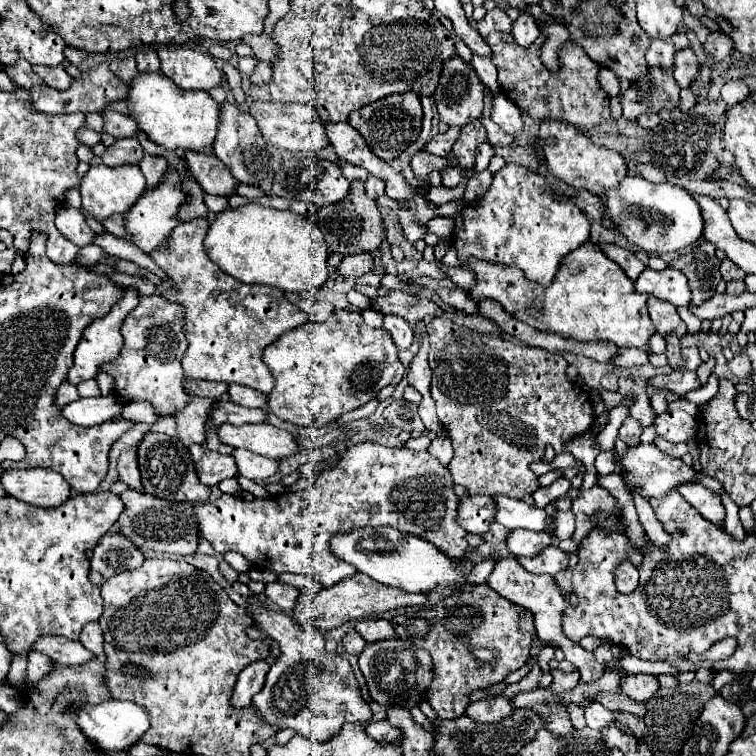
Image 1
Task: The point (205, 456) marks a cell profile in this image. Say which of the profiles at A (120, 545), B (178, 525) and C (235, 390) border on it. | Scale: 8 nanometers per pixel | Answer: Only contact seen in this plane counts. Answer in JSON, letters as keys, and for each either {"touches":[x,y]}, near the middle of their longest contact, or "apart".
{"A":"apart","B":"apart","C":"apart"}

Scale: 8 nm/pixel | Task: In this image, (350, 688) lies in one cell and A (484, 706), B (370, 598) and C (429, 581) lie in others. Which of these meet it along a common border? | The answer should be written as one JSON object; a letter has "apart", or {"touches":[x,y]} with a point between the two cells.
{"A":"apart","B":{"touches":[305,627]},"C":"apart"}

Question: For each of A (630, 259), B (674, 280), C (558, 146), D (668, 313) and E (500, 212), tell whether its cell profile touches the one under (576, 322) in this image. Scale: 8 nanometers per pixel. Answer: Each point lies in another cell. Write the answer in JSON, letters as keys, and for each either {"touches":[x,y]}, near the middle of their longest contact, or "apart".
{"A":{"touches":[616,263]},"B":{"touches":[637,291]},"C":"apart","D":{"touches":[649,315]},"E":{"touches":[522,270]}}

